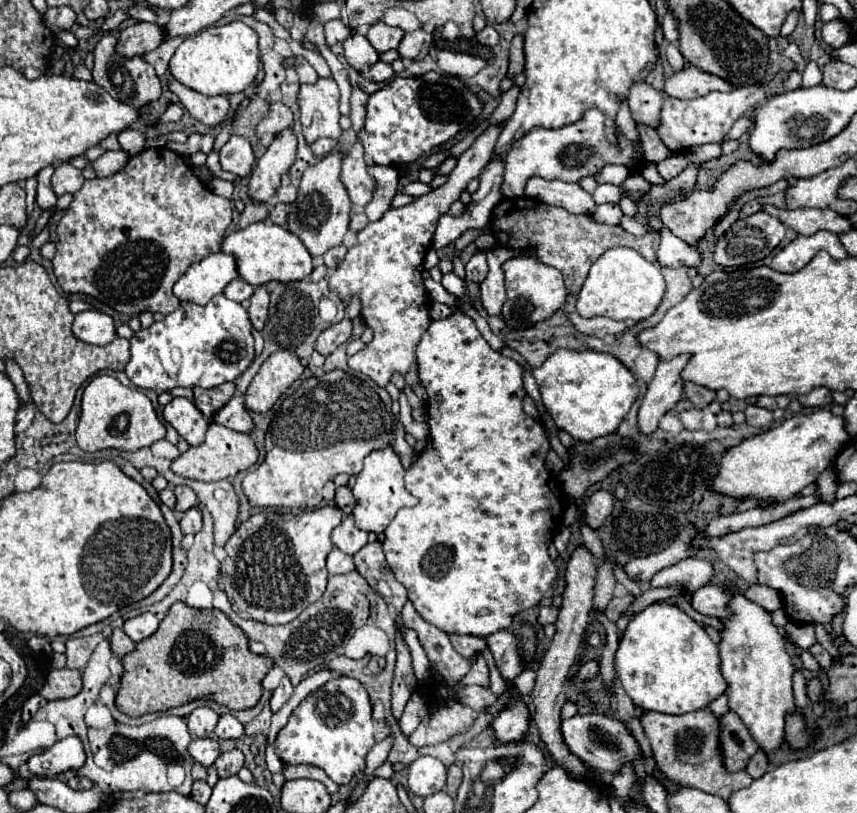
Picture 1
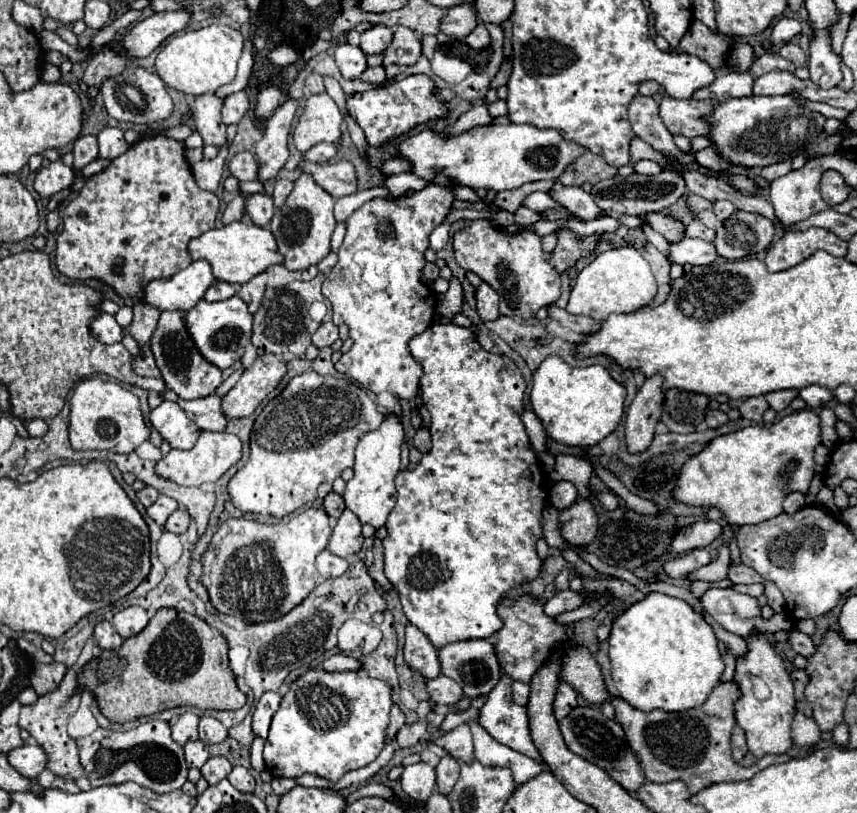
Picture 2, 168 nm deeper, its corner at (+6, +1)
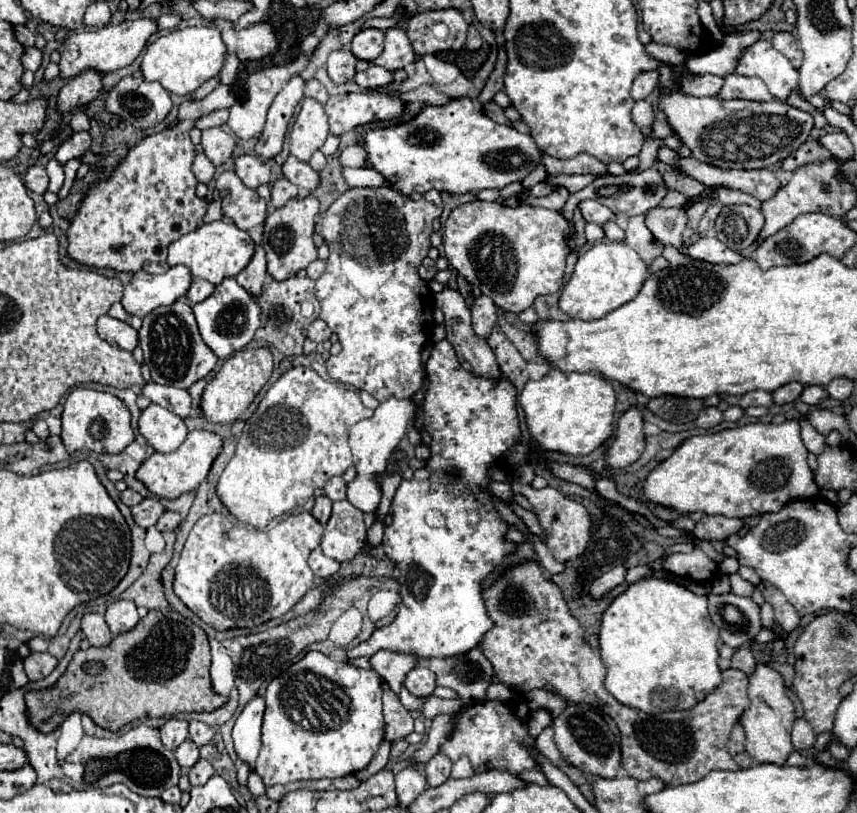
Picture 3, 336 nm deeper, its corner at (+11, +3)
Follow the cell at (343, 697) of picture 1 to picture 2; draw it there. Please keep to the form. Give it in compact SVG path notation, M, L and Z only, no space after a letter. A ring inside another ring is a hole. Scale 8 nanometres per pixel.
M309 670L291 684L291 690L283 696L279 710L273 716L267 744L265 744L265 762L267 770L273 776L297 778L303 772L323 776L331 782L337 782L345 772L359 770L371 764L385 746L385 730L389 724L391 712L391 690L385 682L375 678L361 678L357 672L323 672Z

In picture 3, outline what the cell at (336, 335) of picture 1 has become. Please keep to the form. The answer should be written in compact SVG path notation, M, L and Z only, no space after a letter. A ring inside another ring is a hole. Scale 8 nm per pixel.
M314 320L310 326L308 326L308 338L310 340L314 340L314 342L324 342L324 340L328 340L332 336L332 330L326 326L326 322L324 320Z

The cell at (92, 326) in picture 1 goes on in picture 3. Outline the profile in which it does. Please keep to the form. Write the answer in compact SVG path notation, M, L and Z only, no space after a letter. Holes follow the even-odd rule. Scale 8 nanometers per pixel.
M110 316L98 318L98 334L112 346L118 346L126 352L134 352L134 348L138 346L138 332L130 324Z

